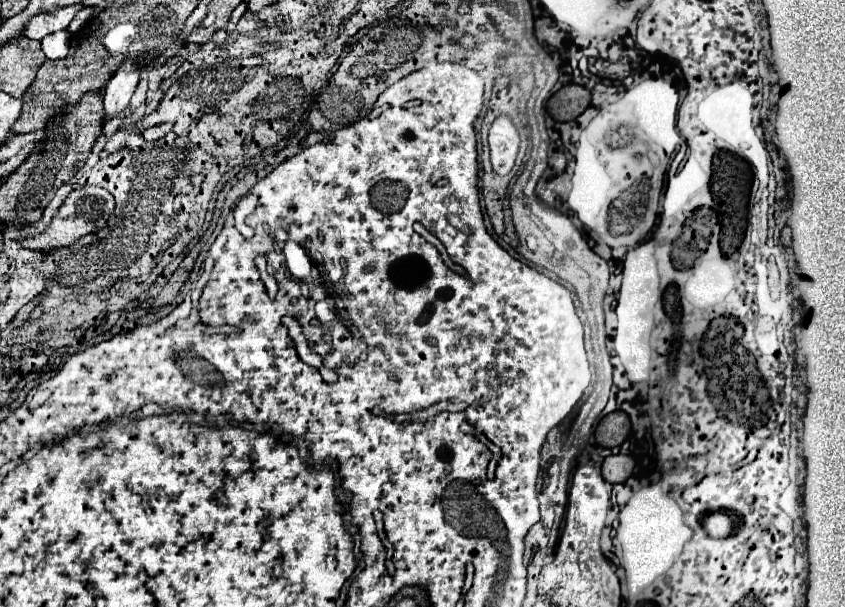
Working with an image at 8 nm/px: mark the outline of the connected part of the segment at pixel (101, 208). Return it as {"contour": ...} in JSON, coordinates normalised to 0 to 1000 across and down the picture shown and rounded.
{"contour":[[[116,306],[90,310],[73,333],[73,339],[69,343],[69,349],[62,359],[62,369],[50,386],[24,395],[24,402],[31,405],[33,412],[45,412],[45,415],[57,415],[57,412],[64,412],[71,405],[80,405],[80,402],[90,399],[95,389],[118,379],[133,349],[135,349],[135,323],[128,313],[116,310]]]}

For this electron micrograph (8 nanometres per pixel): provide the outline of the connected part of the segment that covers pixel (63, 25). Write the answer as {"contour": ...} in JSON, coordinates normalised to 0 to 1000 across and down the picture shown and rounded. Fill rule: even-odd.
{"contour":[[[97,7],[92,10],[62,10],[54,20],[40,23],[31,43],[28,43],[28,59],[38,63],[38,66],[50,66],[52,59],[69,53],[69,49],[78,49],[83,33],[90,26],[90,20],[97,13]]]}

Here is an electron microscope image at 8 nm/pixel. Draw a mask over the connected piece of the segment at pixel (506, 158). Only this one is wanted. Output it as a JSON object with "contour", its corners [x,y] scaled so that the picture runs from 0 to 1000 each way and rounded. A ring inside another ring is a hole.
{"contour":[[[589,191],[580,208],[580,264],[587,287],[601,287],[608,273],[615,221],[601,191]]]}

